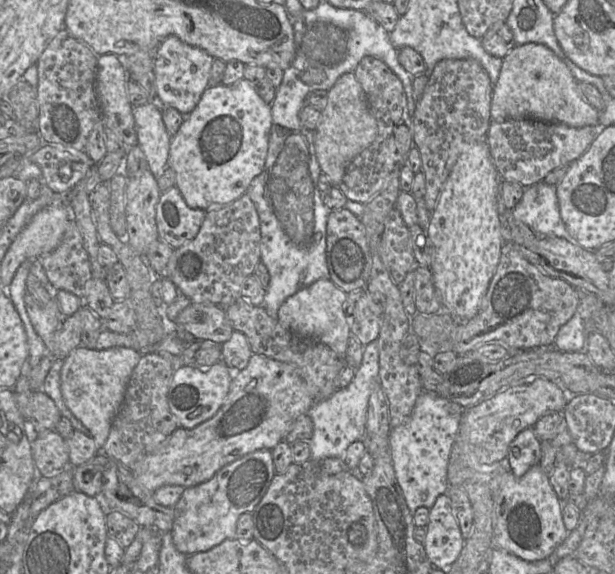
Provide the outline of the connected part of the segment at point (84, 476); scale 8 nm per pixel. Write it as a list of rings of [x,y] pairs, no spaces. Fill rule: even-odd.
[[[101,451],[86,463],[73,467],[75,491],[91,497],[101,497],[103,472],[107,468],[109,457]]]

